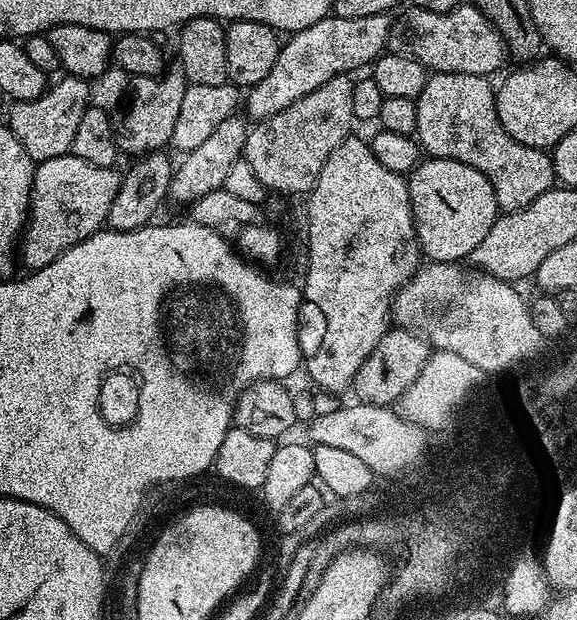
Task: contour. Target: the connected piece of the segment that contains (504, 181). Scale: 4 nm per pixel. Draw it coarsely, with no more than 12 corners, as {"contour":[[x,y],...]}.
{"contour":[[485,75],[427,78],[416,139],[472,165],[503,212],[556,183],[556,163],[500,125]]}

